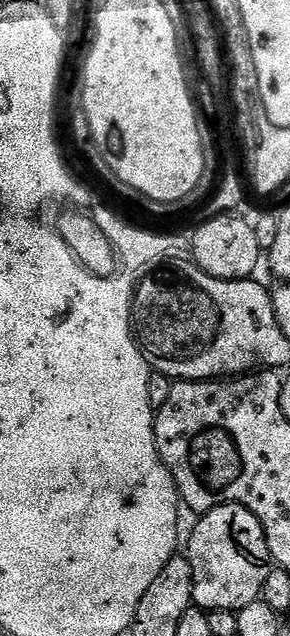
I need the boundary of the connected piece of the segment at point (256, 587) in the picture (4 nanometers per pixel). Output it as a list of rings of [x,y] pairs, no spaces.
[[[227,502],[225,506],[215,506],[206,514],[199,515],[196,527],[188,538],[186,557],[192,569],[192,601],[202,610],[241,610],[246,604],[257,601],[263,595],[266,576],[274,568],[270,548],[260,521],[245,506],[237,502]]]

